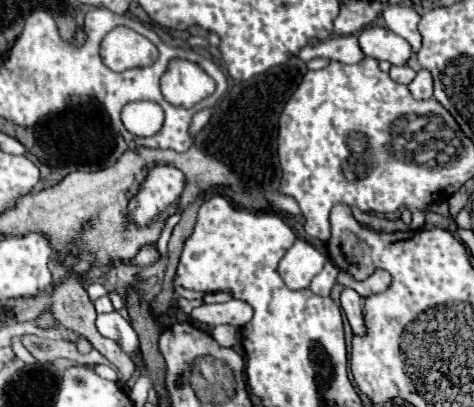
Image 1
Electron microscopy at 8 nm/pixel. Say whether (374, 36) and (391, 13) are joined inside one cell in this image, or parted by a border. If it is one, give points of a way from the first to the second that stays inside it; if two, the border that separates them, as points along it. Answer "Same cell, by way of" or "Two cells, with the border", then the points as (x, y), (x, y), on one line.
Two cells, with the border (383, 24), (385, 28), (390, 29), (396, 35), (400, 35), (400, 37), (404, 37), (408, 43), (411, 43), (416, 55)

